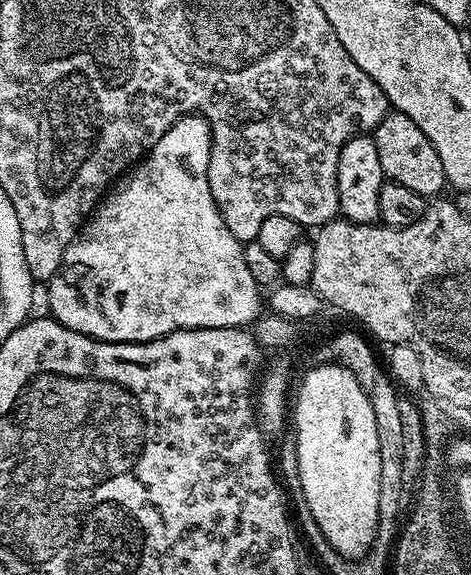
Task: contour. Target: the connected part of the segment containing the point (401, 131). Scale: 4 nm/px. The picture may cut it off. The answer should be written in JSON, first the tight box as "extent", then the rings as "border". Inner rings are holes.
{"extent":[372,111,447,199],"border":[[[396,111],[385,114],[372,134],[375,147],[379,151],[379,163],[383,167],[386,178],[395,183],[403,183],[403,187],[411,187],[411,191],[419,191],[426,199],[432,198],[441,188],[446,188],[447,182],[443,171],[443,162],[435,147],[431,147],[431,139],[411,123],[407,115]]]}

